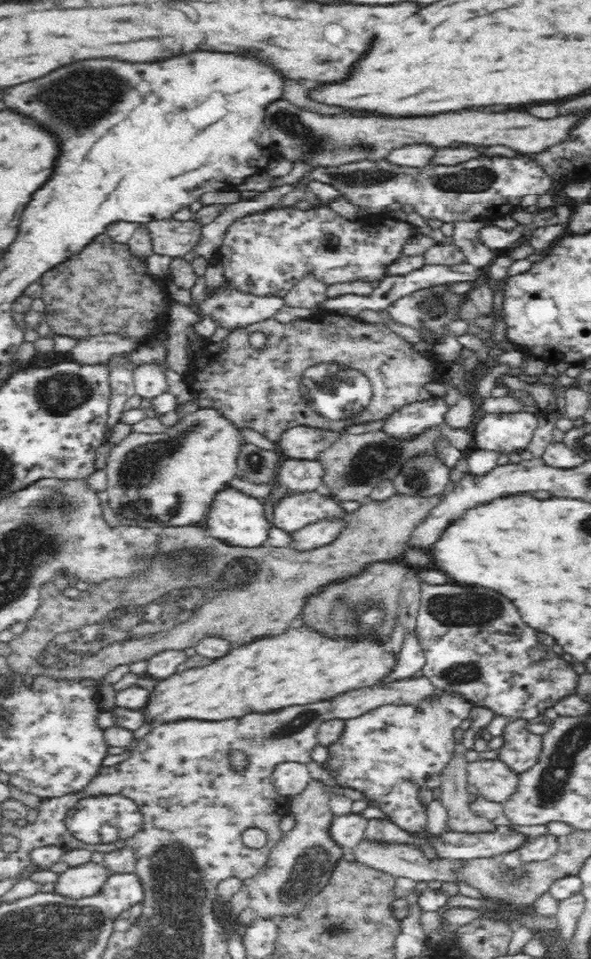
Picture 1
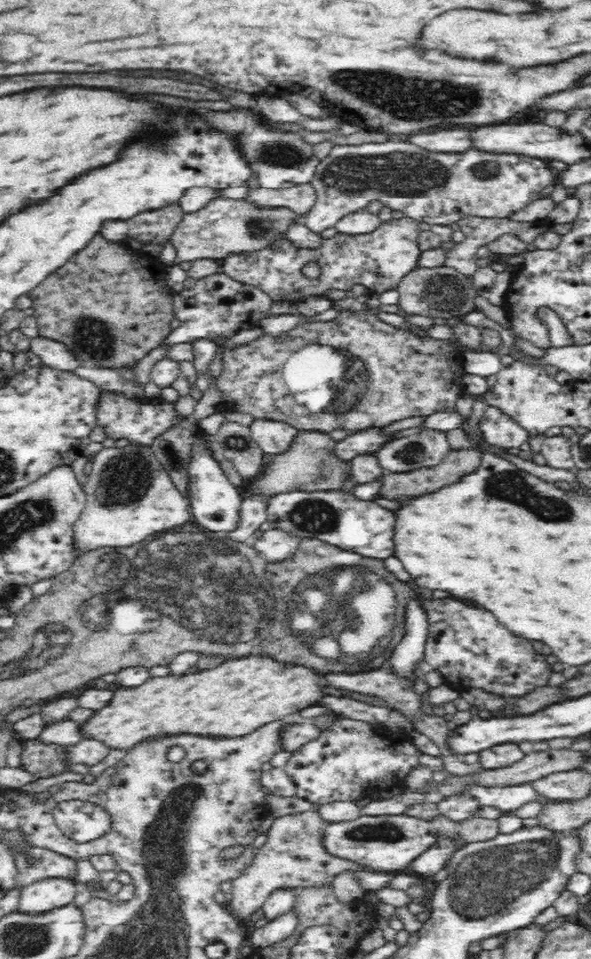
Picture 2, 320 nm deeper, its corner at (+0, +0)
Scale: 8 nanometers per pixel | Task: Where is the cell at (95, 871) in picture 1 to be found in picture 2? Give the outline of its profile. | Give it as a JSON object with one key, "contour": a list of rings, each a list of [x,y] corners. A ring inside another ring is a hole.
{"contour":[[[48,877],[21,888],[18,912],[42,913],[74,903],[81,882],[68,877]]]}

